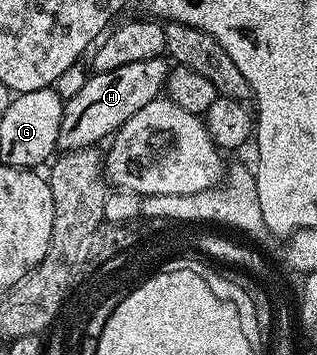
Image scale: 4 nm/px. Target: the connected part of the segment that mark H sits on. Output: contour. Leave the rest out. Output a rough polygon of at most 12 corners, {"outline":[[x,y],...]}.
{"outline":[[163,58],[95,72],[66,97],[60,153],[93,148],[160,99]]}

